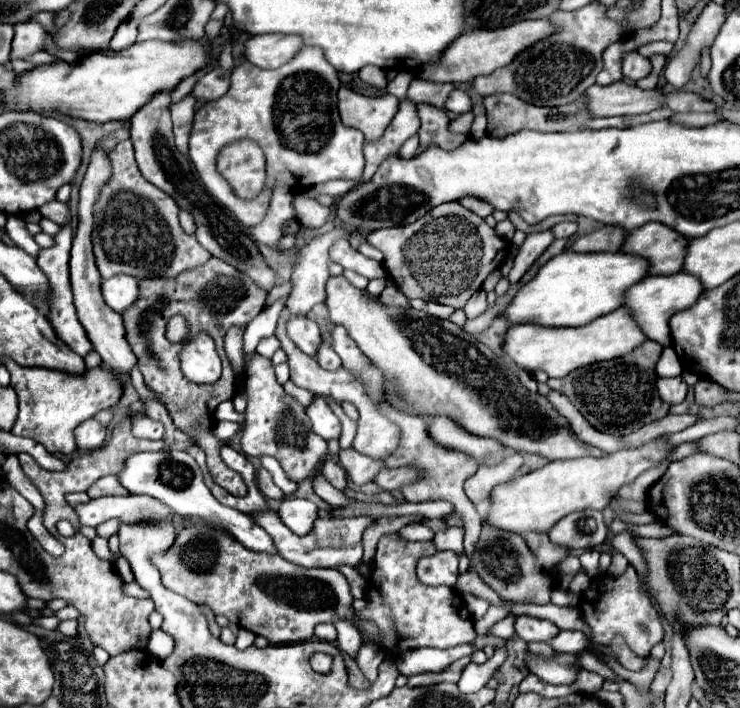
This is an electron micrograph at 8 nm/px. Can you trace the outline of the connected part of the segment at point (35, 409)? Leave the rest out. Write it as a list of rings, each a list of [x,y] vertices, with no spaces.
[[[2,358],[2,365],[10,374],[11,388],[19,396],[19,416],[13,434],[33,438],[51,454],[73,454],[77,450],[73,430],[81,422],[93,418],[99,410],[115,406],[121,398],[121,382],[109,368],[97,366],[81,376],[73,376],[47,368],[23,368],[10,358]]]

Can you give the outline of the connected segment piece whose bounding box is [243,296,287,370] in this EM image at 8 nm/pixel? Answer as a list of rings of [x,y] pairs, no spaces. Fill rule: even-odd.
[[[287,296],[275,300],[271,306],[265,306],[263,312],[261,312],[253,322],[247,324],[245,344],[243,344],[244,370],[247,368],[249,356],[251,356],[251,354],[255,352],[255,348],[257,348],[257,342],[259,342],[261,338],[273,336],[273,332],[275,332],[275,328],[277,328],[277,322],[279,322],[279,316],[281,316],[283,310],[285,310],[285,302],[287,302]]]

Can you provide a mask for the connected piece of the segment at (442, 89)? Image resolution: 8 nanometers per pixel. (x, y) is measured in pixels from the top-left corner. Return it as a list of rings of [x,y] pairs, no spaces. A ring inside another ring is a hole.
[[[413,78],[407,98],[413,104],[433,104],[433,106],[443,108],[447,94],[451,90],[453,90],[453,84],[441,84],[441,82],[431,82],[431,80],[423,80],[423,78]]]

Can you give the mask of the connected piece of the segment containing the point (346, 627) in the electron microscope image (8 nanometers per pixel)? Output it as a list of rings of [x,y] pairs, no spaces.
[[[337,620],[335,628],[337,628],[337,644],[341,650],[359,650],[363,640],[359,630],[355,630],[355,626],[349,620]]]

